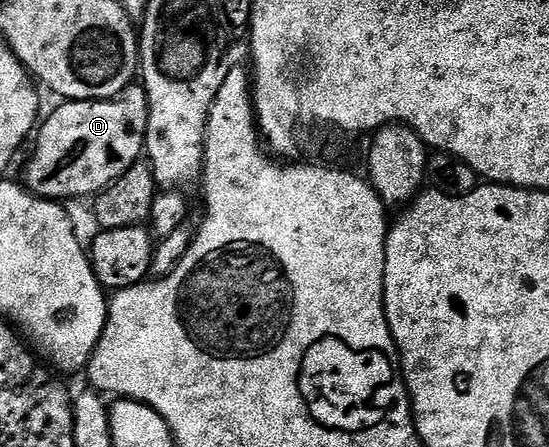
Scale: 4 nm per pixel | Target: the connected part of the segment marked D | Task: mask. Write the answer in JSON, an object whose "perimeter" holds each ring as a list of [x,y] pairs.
{"perimeter":[[[132,84],[120,97],[106,102],[67,100],[59,105],[63,106],[42,119],[33,138],[35,151],[22,178],[26,189],[37,197],[48,200],[90,199],[108,190],[144,157],[149,112],[147,94],[142,85]]]}

